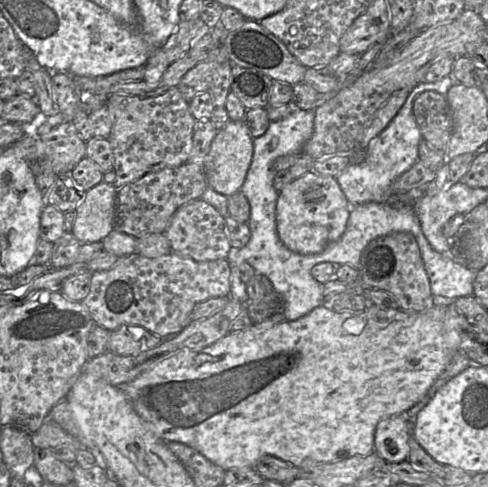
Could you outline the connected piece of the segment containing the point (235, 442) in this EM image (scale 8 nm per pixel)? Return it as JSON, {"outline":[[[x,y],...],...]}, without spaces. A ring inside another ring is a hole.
{"outline":[[[434,304],[426,312],[408,312],[400,309],[372,307],[357,312],[335,312],[330,307],[319,306],[301,318],[284,320],[275,324],[253,324],[245,330],[228,333],[223,338],[200,350],[183,349],[142,372],[133,381],[119,386],[134,411],[147,427],[165,442],[186,444],[228,471],[232,468],[252,467],[263,456],[274,456],[296,467],[307,464],[331,463],[353,456],[374,452],[374,433],[378,422],[392,415],[405,413],[418,403],[431,385],[451,363],[459,351],[460,336],[448,329],[447,306]]]}

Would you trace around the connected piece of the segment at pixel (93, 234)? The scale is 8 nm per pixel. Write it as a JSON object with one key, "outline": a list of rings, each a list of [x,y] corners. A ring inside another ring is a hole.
{"outline":[[[105,181],[86,191],[76,208],[72,234],[81,243],[101,242],[114,229],[117,189]]]}

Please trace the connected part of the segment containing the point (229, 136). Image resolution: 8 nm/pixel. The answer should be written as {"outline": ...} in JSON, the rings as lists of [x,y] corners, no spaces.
{"outline":[[[230,120],[217,132],[204,161],[204,173],[208,186],[227,197],[234,195],[243,186],[253,156],[253,138],[245,120]]]}

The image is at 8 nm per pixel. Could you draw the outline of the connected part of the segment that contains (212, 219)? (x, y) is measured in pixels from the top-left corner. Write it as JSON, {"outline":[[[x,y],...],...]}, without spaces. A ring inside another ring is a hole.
{"outline":[[[201,199],[181,205],[173,214],[164,235],[169,240],[173,253],[198,262],[227,259],[233,250],[225,218],[216,208]]]}

